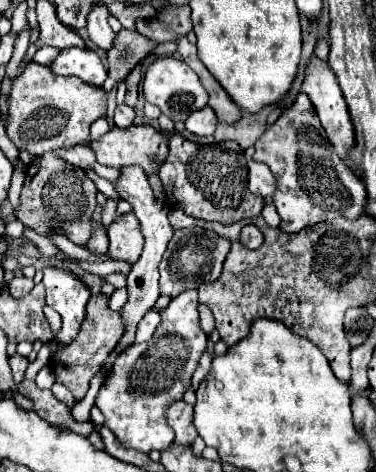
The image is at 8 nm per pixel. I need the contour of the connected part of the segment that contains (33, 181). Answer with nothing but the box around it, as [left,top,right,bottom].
[16,152,96,246]

